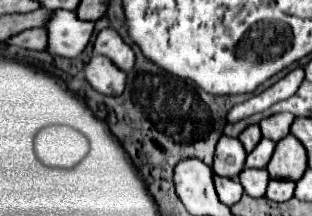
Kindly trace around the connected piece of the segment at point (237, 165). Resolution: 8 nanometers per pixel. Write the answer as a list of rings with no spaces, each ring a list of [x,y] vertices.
[[[222,136],[216,146],[212,168],[218,176],[236,178],[240,174],[240,170],[244,168],[244,160],[246,160],[246,150],[240,144],[240,140]]]

